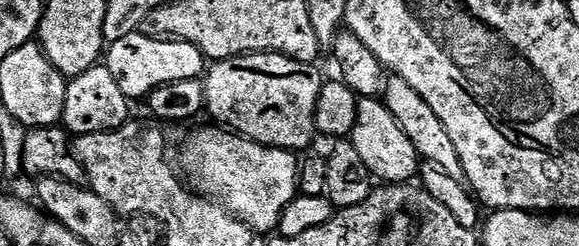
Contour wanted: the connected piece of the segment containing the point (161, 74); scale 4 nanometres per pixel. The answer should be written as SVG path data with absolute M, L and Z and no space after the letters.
M140 33L124 35L119 41L109 43L103 55L103 66L115 77L119 89L131 101L144 100L159 85L171 81L201 79L207 67L207 60L195 45L178 39L152 39Z

